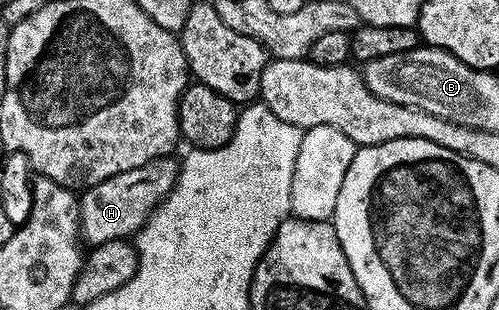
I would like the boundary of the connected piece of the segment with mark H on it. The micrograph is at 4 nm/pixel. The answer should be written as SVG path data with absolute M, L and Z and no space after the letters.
M175 157L159 158L142 168L118 172L102 184L94 184L79 195L80 236L89 247L106 244L106 240L131 239L136 236L152 213L174 188L178 173Z

